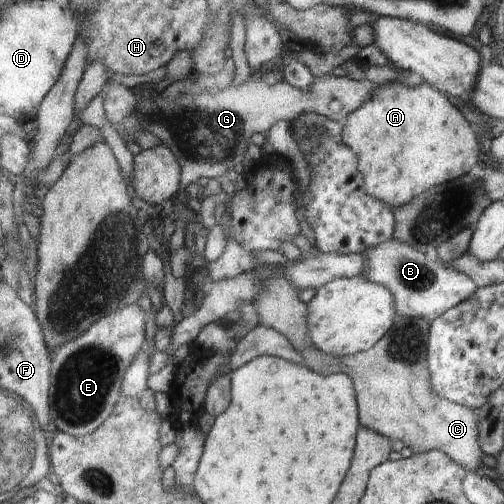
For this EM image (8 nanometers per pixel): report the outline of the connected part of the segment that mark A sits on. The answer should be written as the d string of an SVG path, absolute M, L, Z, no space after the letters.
M398 82L377 85L371 99L345 118L341 140L357 158L363 189L372 198L384 201L393 211L437 184L466 175L478 162L480 154L476 134L468 120L446 96L426 82L412 87Z

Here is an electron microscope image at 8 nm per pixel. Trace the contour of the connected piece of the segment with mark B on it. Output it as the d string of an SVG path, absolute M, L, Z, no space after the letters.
M394 236L366 249L362 256L365 265L361 275L391 291L398 317L421 318L431 323L448 309L467 301L478 288L469 275L447 267L434 255L425 255Z

